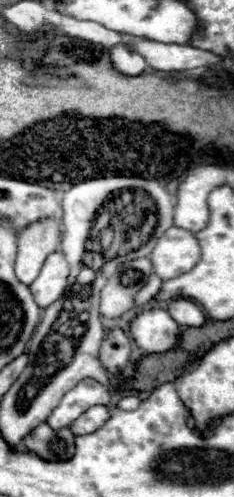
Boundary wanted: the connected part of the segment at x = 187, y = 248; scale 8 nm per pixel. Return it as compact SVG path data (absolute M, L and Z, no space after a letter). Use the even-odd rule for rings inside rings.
M170 227L150 253L154 273L166 281L188 273L200 261L200 245L196 237L180 227Z

